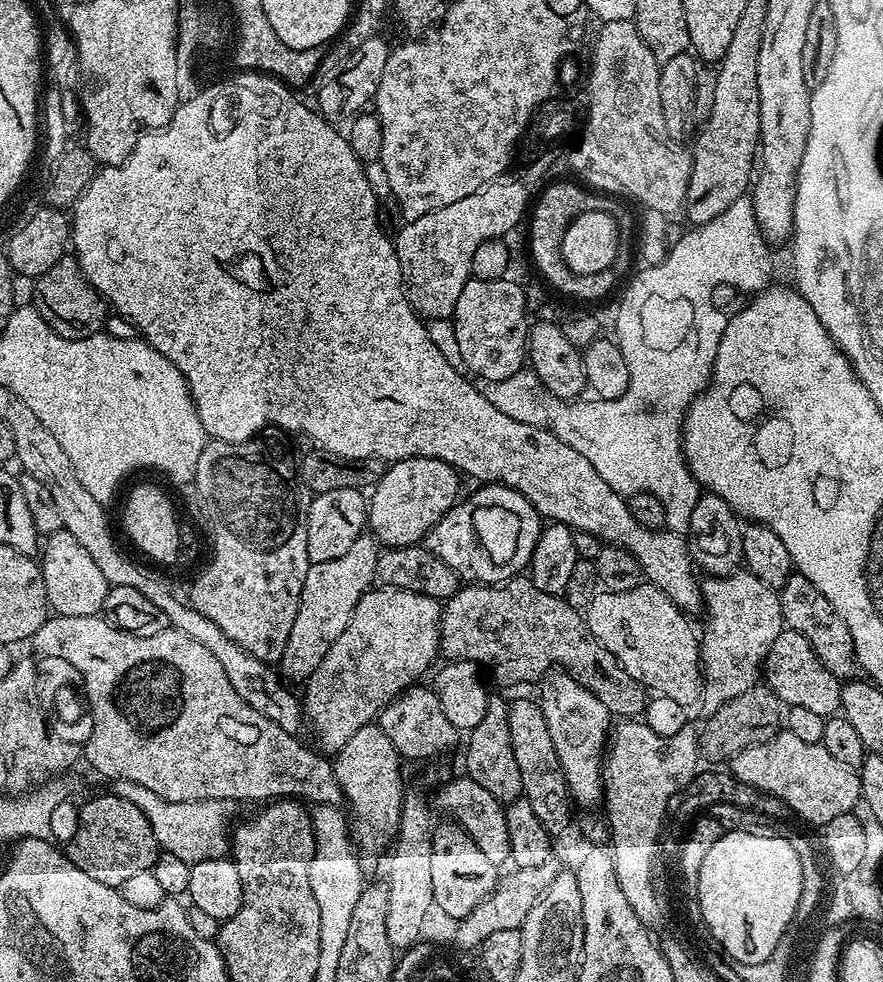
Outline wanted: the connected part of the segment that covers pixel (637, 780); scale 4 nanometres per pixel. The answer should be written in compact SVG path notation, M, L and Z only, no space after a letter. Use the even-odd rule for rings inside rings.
M624 722L611 733L604 758L603 803L608 803L606 823L610 833L610 851L622 894L645 928L656 930L666 918L656 888L651 885L654 846L662 843L660 831L669 819L668 807L674 798L696 776L702 764L700 742L695 727L678 730L678 734L654 734L643 722Z

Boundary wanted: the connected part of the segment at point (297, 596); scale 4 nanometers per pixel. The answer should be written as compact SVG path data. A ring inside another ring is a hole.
M209 439L204 445L202 454L198 458L198 466L194 477L194 489L200 495L202 503L208 507L208 516L212 519L212 561L204 568L204 573L197 578L193 584L190 584L190 595L192 604L226 638L230 638L242 650L246 650L254 658L258 658L264 664L269 666L279 665L282 654L286 650L286 641L290 638L290 629L294 627L294 618L298 618L298 602L302 598L302 586L306 582L308 573L308 555L306 554L306 511L305 497L300 497L302 493L302 481L298 475L298 468L295 463L291 464L288 460L279 460L268 448L263 448L257 442L247 444L235 444L234 442L222 442L221 440Z

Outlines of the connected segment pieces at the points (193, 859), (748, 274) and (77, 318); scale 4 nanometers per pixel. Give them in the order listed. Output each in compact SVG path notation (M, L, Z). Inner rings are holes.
M123 782L115 785L114 792L115 795L126 798L126 802L134 802L134 806L138 806L142 814L146 814L146 822L150 822L150 830L154 830L154 838L160 843L161 849L182 858L182 862L193 865L210 858L229 855L229 801L166 802L166 798L158 798L154 790L146 790L146 786Z
M747 195L738 198L738 202L734 202L734 206L729 206L727 210L722 210L722 214L718 214L718 218L712 218L710 222L689 227L687 230L689 232L685 236L680 236L677 240L675 237L674 243L669 247L668 254L662 263L649 264L641 267L641 272L629 282L628 289L625 290L624 297L621 298L620 305L616 308L616 333L614 333L614 339L620 345L622 358L626 358L626 366L630 366L630 386L626 390L626 394L622 394L622 398L618 398L617 400L597 399L595 401L596 405L593 408L572 408L576 406L552 408L554 397L544 391L542 382L536 376L535 372L531 370L518 371L505 380L489 380L482 388L484 396L493 406L498 406L498 410L502 410L502 414L506 414L509 418L514 418L518 422L526 422L530 426L538 426L539 428L550 430L558 438L562 438L562 442L566 442L566 446L574 446L574 450L578 450L578 454L582 454L582 458L586 458L590 462L590 466L594 466L594 470L598 470L598 474L602 474L602 478L606 484L617 492L619 496L627 498L634 492L649 492L650 494L654 494L654 498L658 498L662 502L662 506L666 506L667 531L679 532L681 534L687 533L688 527L690 526L690 514L693 513L694 506L699 502L702 495L700 485L692 477L692 471L688 468L688 464L684 460L684 416L688 412L688 407L692 404L693 398L698 393L704 391L705 386L711 380L713 362L718 352L718 343L722 340L722 334L725 333L728 317L727 313L714 307L712 293L722 283L722 276L725 281L756 280L756 284L760 284L760 280L770 280L770 277L773 275L772 264L767 260L769 245L760 234L760 227L754 214L754 206Z
M66 254L57 264L50 266L46 274L35 281L36 300L34 307L40 311L44 321L62 338L73 340L83 336L93 336L103 329L110 315L110 305L103 296L92 289L92 285L80 273L80 264L75 255Z

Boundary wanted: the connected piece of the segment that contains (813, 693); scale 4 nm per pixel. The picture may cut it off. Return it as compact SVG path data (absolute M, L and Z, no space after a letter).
M785 627L784 631L778 634L778 638L774 638L774 646L770 646L770 654L764 663L762 676L768 687L774 690L781 705L788 708L803 706L805 710L811 710L813 714L822 714L825 718L837 715L841 711L840 689L842 681L834 674L830 674L830 670L826 670L826 666L822 666L818 654L814 654L810 642L806 642L806 638L802 638L802 634L798 634L790 627Z

